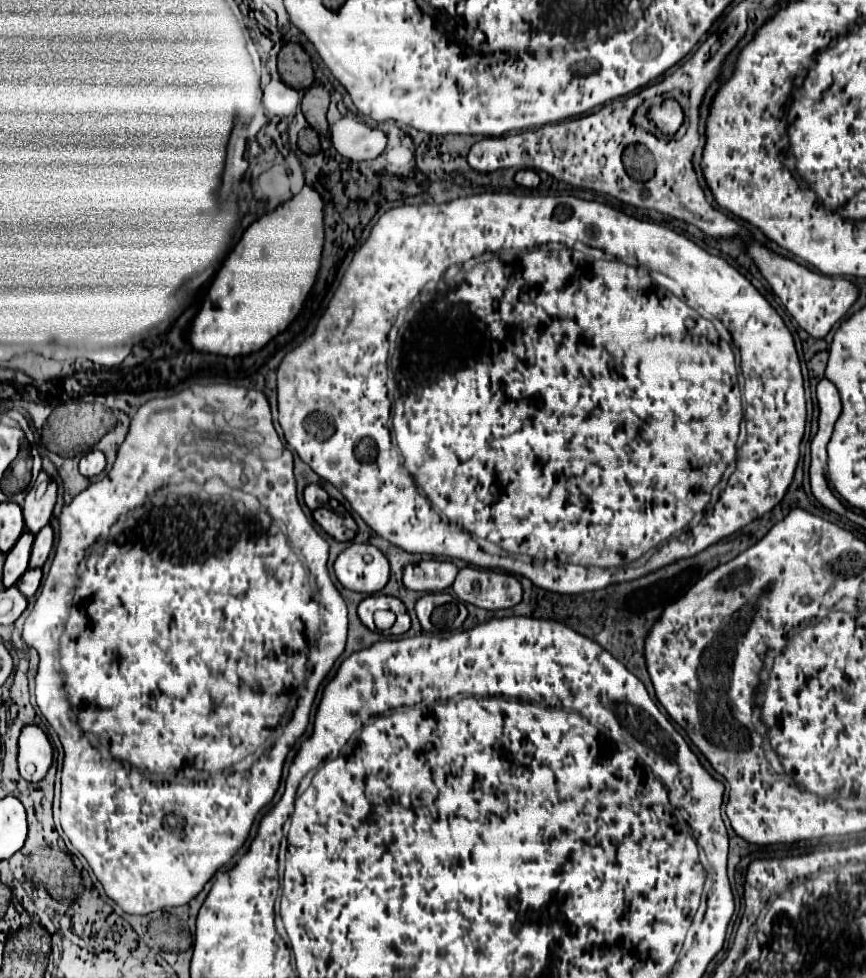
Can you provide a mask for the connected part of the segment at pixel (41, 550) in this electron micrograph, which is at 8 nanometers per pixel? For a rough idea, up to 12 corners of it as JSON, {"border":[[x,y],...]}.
{"border":[[47,524],[35,536],[29,568],[41,568],[53,546]]}

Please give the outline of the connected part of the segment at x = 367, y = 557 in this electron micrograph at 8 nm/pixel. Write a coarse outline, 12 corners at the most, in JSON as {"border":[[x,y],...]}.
{"border":[[351,544],[333,568],[345,588],[379,592],[389,562],[371,544]]}

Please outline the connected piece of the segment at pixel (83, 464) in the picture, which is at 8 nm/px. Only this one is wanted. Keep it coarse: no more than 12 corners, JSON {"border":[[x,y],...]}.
{"border":[[97,448],[81,458],[79,472],[87,478],[105,470],[105,456]]}

